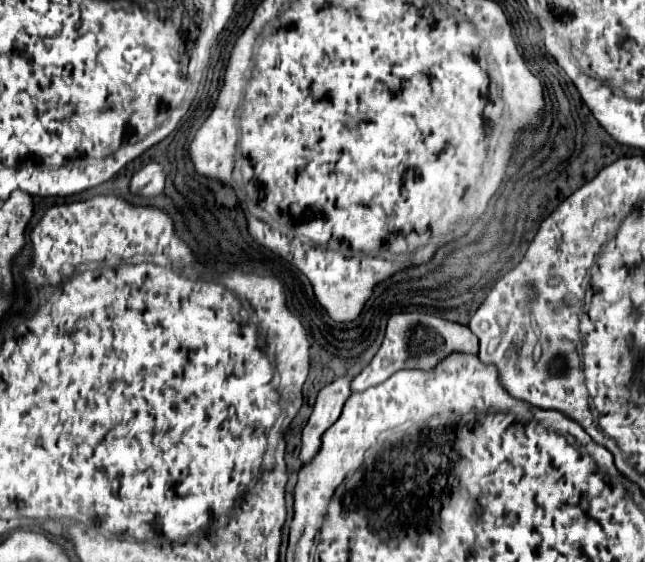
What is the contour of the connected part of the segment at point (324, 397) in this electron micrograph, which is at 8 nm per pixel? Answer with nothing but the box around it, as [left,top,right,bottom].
[299,377,351,465]

